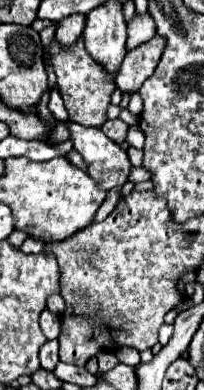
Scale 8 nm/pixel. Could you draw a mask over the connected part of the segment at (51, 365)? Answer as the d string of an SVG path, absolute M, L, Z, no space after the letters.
M48 340L40 350L40 364L44 370L54 370L58 360L58 340Z

